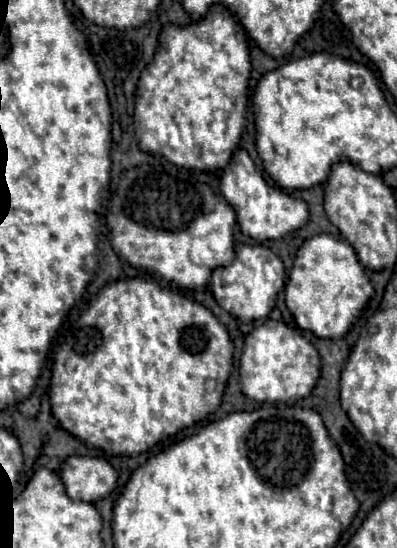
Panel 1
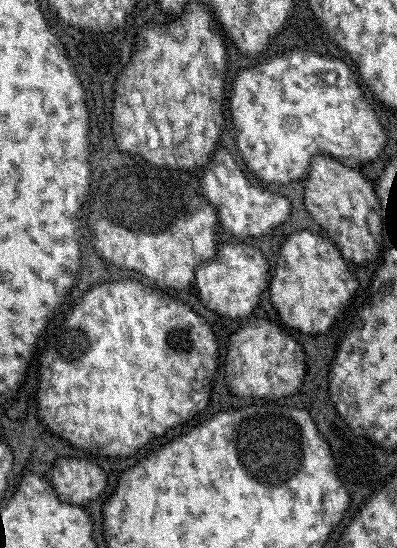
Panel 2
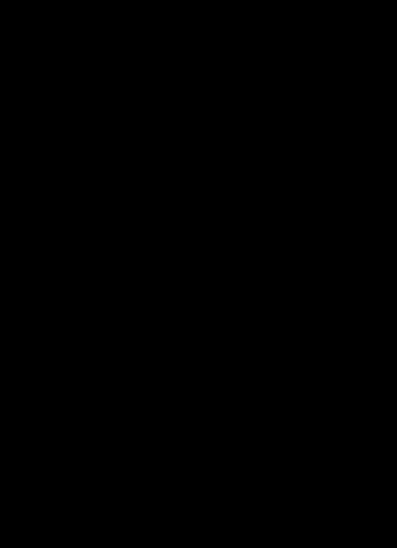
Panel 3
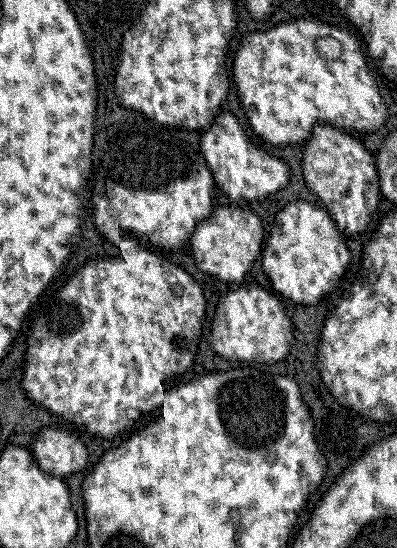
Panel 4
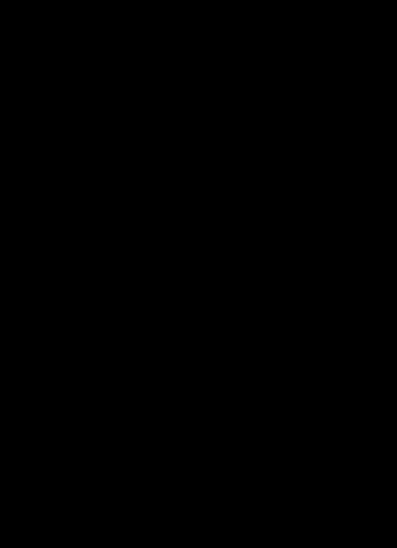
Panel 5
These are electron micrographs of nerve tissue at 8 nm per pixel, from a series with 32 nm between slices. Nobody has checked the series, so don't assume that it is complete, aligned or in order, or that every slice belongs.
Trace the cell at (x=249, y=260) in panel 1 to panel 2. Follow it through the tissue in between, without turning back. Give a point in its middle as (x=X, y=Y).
(x=231, y=286)

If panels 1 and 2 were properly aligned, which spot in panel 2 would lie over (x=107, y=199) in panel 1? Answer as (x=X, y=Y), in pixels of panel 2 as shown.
(x=88, y=203)

